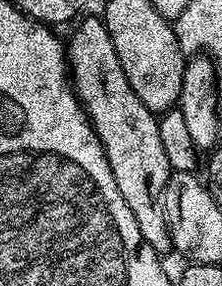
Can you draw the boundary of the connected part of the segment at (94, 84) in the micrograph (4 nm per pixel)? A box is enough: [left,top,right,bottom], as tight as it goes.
[67,16,173,255]

